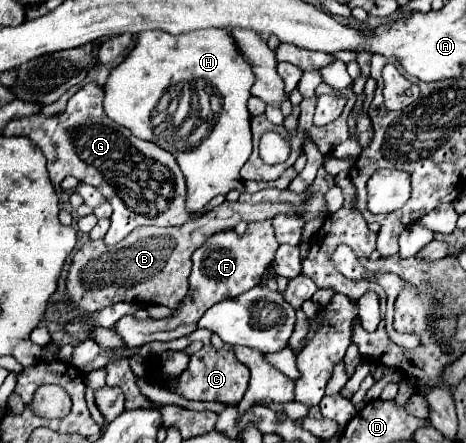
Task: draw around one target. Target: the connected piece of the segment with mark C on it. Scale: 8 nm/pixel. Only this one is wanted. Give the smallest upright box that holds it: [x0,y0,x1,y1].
[177,345,249,403]

